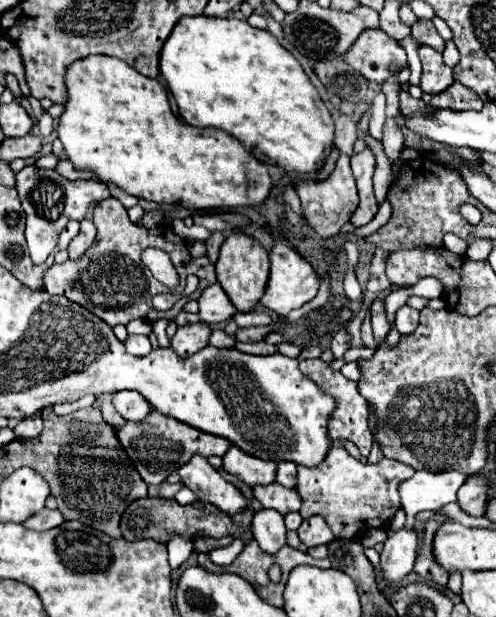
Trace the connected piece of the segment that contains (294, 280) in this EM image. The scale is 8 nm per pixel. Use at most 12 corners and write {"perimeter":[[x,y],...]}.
{"perimeter":[[274,240],[262,306],[286,316],[320,288],[316,270]]}

